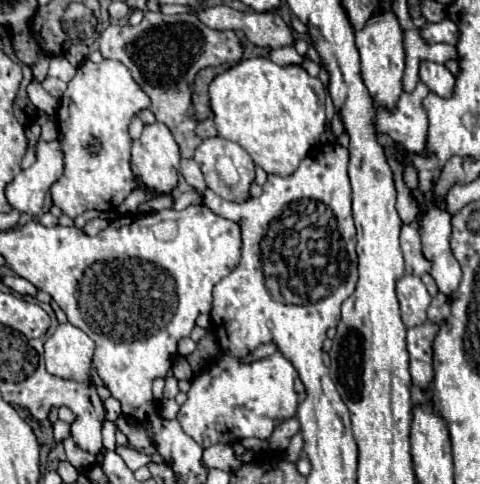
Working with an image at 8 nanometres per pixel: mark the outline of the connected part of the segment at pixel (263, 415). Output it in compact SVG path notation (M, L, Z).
M280 352L252 364L242 364L238 358L226 354L192 380L188 400L180 406L178 422L202 448L218 442L236 444L236 440L248 436L268 440L274 424L296 414L298 396L294 392L294 380L296 370Z

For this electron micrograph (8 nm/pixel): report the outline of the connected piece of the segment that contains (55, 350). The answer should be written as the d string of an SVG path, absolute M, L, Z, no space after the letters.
M60 324L56 332L44 342L46 370L52 376L82 382L90 376L94 342L80 328Z

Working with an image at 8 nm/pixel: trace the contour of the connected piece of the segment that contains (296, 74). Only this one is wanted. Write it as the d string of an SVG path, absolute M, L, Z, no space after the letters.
M252 58L240 60L236 66L218 74L210 88L210 108L214 114L214 124L218 136L240 144L256 166L264 168L268 174L290 176L300 164L302 158L316 148L320 136L326 128L326 110L324 110L324 86L318 78L308 76L308 72L300 66L278 66L268 58Z

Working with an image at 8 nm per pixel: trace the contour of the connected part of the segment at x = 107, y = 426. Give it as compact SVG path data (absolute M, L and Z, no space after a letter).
M106 420L102 426L102 442L104 442L104 448L108 448L108 450L114 450L114 446L116 446L114 432L116 432L116 426L110 420Z

